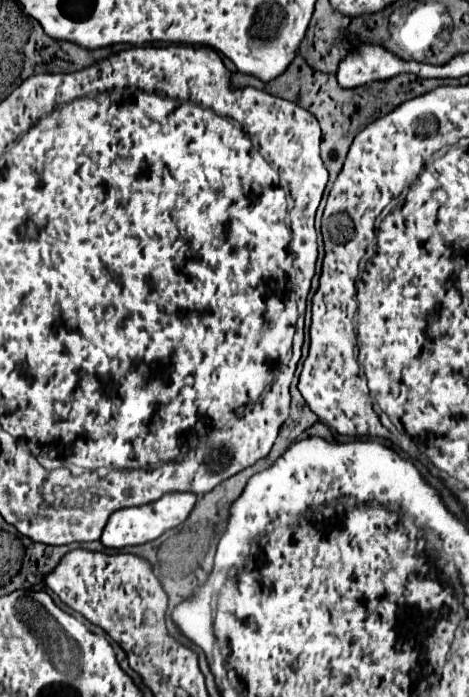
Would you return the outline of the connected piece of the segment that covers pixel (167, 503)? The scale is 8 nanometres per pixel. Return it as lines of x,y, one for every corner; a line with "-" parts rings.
176,493
176,495
164,495
156,503
150,503
148,507
120,509
108,519
100,541
102,541
104,547
110,547
110,549
122,549
122,547
128,547
128,545
142,545
142,543
154,541
162,533
166,533
168,529
178,527
190,515
194,503
196,503
196,495
192,495
192,493

